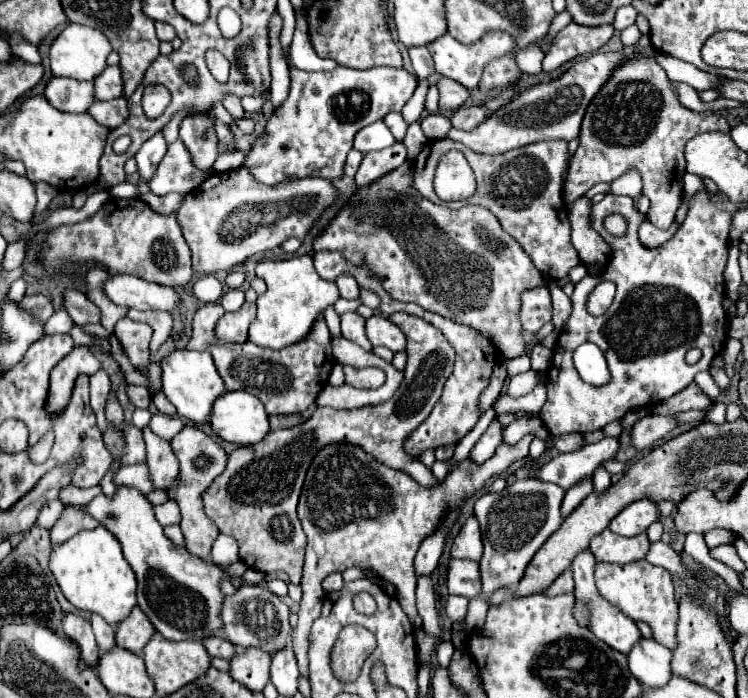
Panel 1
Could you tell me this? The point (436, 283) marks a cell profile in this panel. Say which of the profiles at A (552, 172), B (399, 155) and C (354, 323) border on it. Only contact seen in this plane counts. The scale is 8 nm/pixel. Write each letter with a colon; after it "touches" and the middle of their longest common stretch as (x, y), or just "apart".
A: touches (489, 211)
B: touches (380, 175)
C: apart

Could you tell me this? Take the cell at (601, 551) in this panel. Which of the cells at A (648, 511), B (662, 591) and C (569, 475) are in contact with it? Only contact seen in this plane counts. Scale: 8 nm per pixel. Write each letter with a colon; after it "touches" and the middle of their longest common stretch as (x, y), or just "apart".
A: touches (624, 536)
B: touches (620, 563)
C: apart

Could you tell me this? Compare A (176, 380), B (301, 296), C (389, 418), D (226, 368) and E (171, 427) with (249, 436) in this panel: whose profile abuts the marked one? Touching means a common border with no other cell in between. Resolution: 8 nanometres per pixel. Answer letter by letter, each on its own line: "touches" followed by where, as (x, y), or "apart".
A: touches (213, 404)
B: apart
C: touches (256, 441)
D: touches (253, 395)
E: apart

